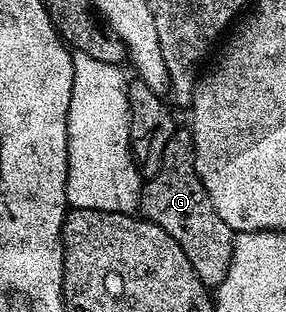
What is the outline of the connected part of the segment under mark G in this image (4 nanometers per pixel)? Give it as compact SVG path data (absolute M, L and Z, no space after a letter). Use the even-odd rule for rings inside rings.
M178 128L170 136L158 172L143 183L138 210L147 221L158 224L158 228L174 236L178 248L182 248L204 286L215 288L226 280L226 272L230 272L234 231L218 212L214 212L214 204L198 176L191 129Z

